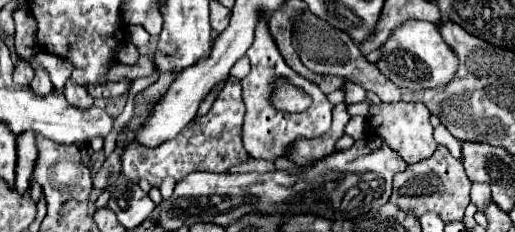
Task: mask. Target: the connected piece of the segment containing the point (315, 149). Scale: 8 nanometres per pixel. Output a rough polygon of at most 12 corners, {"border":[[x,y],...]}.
{"border":[[344,103],[334,105],[330,131],[318,139],[294,143],[288,159],[312,163],[334,151],[344,135],[348,113]]}

